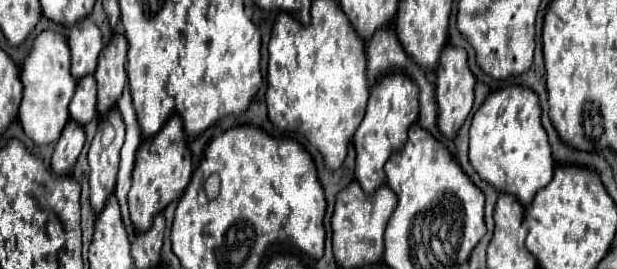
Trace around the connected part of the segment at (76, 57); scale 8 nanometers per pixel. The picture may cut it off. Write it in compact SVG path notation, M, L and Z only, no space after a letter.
M86 17L70 29L68 45L72 51L72 77L80 79L84 75L92 75L96 69L98 55L104 49L102 33L92 23L92 19Z

